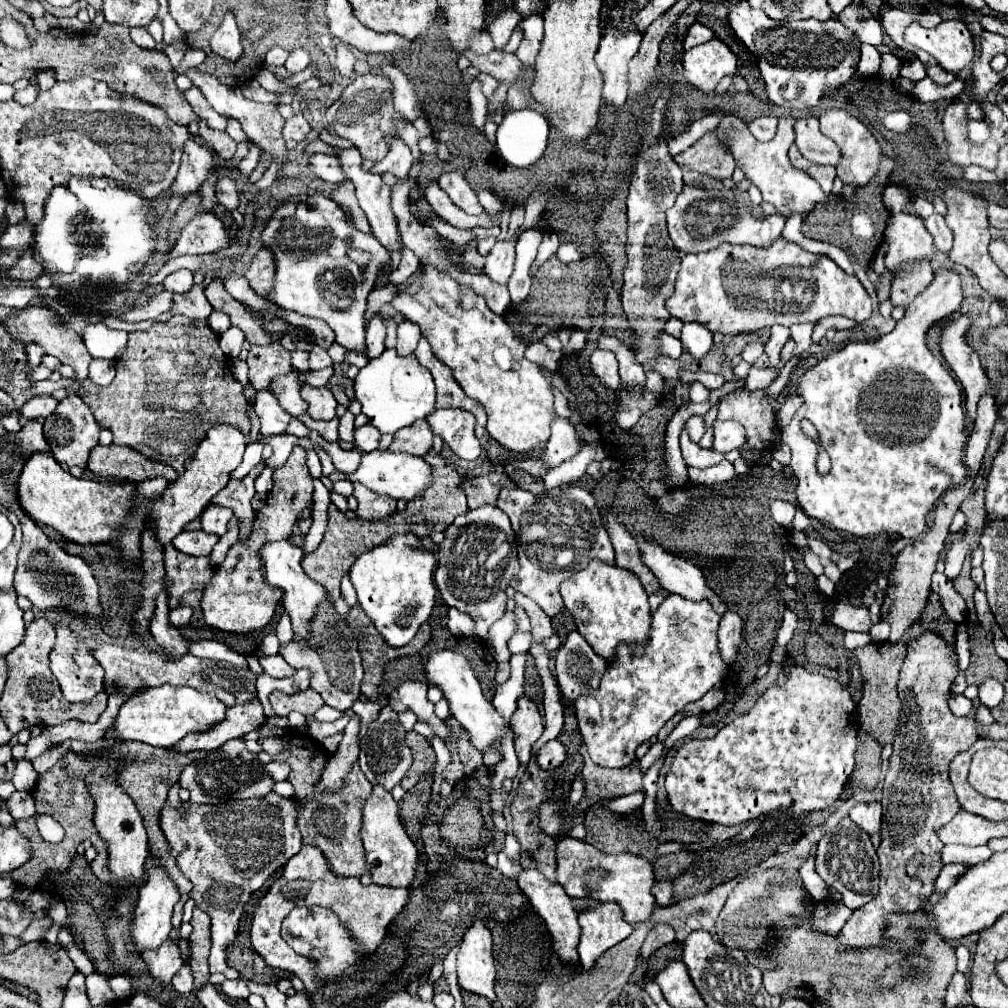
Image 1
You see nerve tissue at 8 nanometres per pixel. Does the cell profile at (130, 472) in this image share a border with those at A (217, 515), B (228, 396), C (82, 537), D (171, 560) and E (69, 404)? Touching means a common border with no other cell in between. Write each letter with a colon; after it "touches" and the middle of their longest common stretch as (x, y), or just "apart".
A: apart
B: touches (147, 456)
C: touches (121, 480)
D: apart
E: touches (89, 453)

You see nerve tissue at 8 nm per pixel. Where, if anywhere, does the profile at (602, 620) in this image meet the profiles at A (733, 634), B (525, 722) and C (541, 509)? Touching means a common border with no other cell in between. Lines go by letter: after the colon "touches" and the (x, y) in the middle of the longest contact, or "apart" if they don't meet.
A: apart
B: apart
C: touches (577, 572)

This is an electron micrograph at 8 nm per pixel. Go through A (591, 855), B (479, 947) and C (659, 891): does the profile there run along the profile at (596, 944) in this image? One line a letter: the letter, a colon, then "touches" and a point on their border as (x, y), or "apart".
A: touches (621, 910)
B: apart
C: apart

